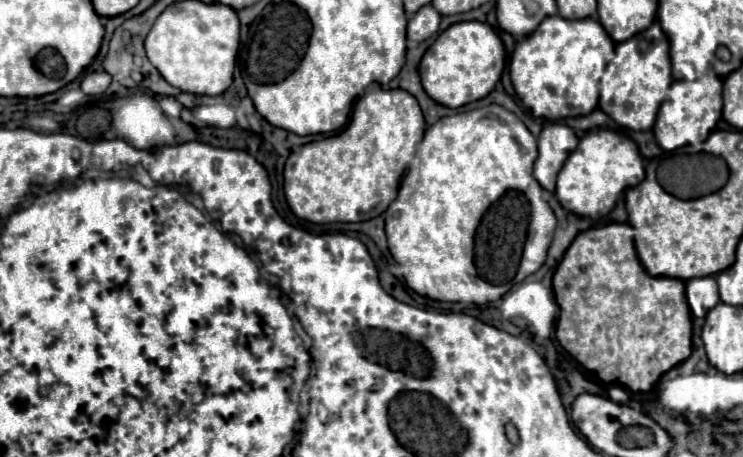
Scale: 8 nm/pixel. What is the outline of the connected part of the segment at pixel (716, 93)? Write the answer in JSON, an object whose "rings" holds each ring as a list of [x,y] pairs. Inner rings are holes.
{"rings":[[[672,76],[672,86],[668,88],[668,98],[660,104],[656,112],[656,122],[650,131],[654,134],[658,146],[666,152],[682,148],[686,144],[698,144],[708,138],[716,128],[716,122],[722,117],[724,78],[718,76],[698,76],[694,80],[676,80]]]}

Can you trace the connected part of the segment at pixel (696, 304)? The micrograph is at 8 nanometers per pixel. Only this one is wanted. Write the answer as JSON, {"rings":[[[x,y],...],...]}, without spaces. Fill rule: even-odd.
{"rings":[[[714,276],[692,278],[686,282],[686,298],[694,316],[704,318],[708,310],[712,310],[720,302],[718,284]]]}

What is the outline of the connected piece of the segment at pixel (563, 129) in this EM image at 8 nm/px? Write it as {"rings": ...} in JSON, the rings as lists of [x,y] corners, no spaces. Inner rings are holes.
{"rings":[[[548,124],[538,136],[538,158],[534,164],[534,178],[548,192],[554,192],[556,176],[570,156],[570,152],[578,146],[578,138],[572,128],[566,124]]]}

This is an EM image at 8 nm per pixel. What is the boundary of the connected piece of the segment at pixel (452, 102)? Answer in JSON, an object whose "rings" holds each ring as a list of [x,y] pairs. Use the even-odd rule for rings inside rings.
{"rings":[[[458,22],[446,28],[426,50],[420,78],[426,94],[448,108],[460,108],[492,92],[504,70],[504,46],[497,32],[484,22]]]}

